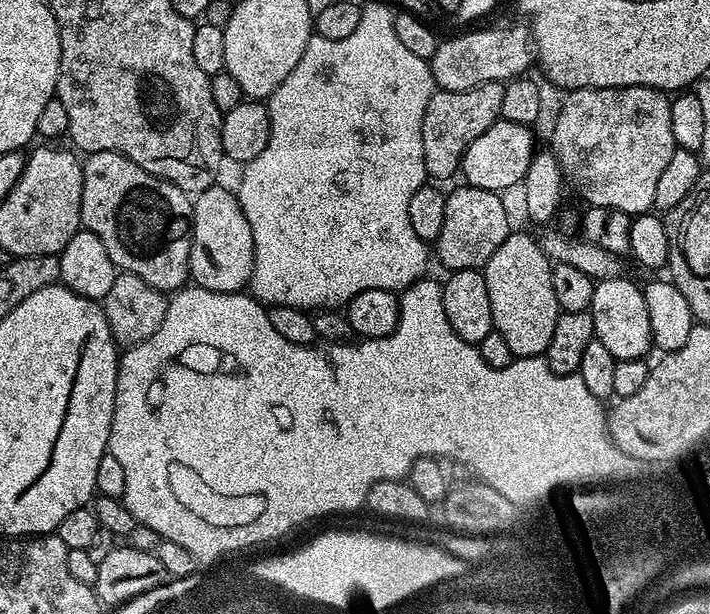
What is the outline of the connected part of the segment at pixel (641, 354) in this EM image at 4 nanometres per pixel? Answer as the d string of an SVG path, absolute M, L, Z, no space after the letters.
M621 274L609 280L596 281L590 309L594 318L595 339L600 340L617 361L642 360L654 348L650 334L650 314L646 314L643 287L626 277L627 275Z

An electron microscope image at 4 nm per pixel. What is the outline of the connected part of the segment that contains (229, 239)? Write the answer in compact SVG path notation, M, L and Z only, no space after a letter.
M213 186L195 193L192 200L192 249L188 259L188 274L191 283L198 288L215 292L244 292L249 287L254 270L254 234L246 214L242 214L240 199L231 187Z

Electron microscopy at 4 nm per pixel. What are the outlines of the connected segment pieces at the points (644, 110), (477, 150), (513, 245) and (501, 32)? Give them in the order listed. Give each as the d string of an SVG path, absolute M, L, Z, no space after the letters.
M626 86L625 88L573 88L562 102L557 125L550 132L550 150L564 171L565 181L593 208L622 210L626 215L643 216L653 211L654 189L662 169L677 150L674 129L670 127L671 99L658 88Z
M503 119L495 120L470 146L466 146L466 154L460 163L459 175L464 176L463 183L469 188L490 190L501 194L507 188L523 185L526 170L530 170L532 157L538 151L536 140L532 137L533 129L527 124L510 122Z
M509 231L506 242L490 254L490 258L483 266L483 274L486 278L486 290L490 294L490 314L492 315L492 327L506 343L510 345L513 357L544 356L550 346L550 337L554 334L554 322L560 317L558 298L554 298L554 285L550 283L553 261L548 259L540 247L539 239L534 235L527 236L524 232Z
M512 24L509 28L480 28L477 32L464 32L449 40L441 39L430 61L437 89L461 92L479 84L499 84L523 77L531 64L533 67L534 45L529 29L521 24Z

